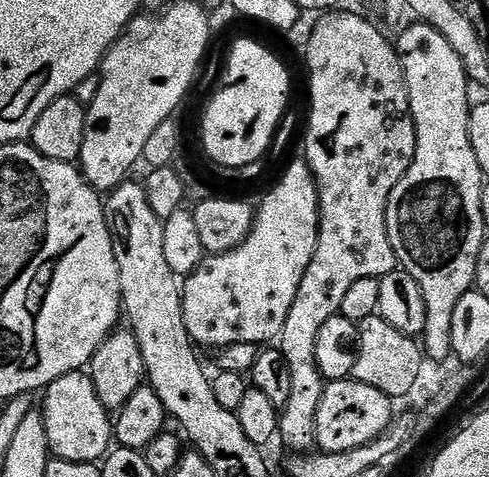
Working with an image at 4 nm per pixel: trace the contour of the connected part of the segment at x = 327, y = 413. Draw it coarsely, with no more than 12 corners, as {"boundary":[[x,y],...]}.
{"boundary":[[349,379],[324,386],[316,446],[348,452],[393,422],[391,400]]}

